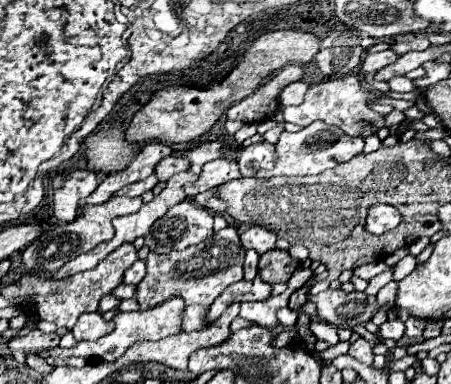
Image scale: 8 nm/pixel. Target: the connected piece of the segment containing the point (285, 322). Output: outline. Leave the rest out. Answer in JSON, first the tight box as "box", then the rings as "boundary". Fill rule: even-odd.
{"box":[278,307,298,327],"boundary":[[[284,307],[284,309],[278,311],[278,321],[280,321],[282,327],[294,327],[296,321],[298,321],[298,313],[288,309],[288,307]]]}

